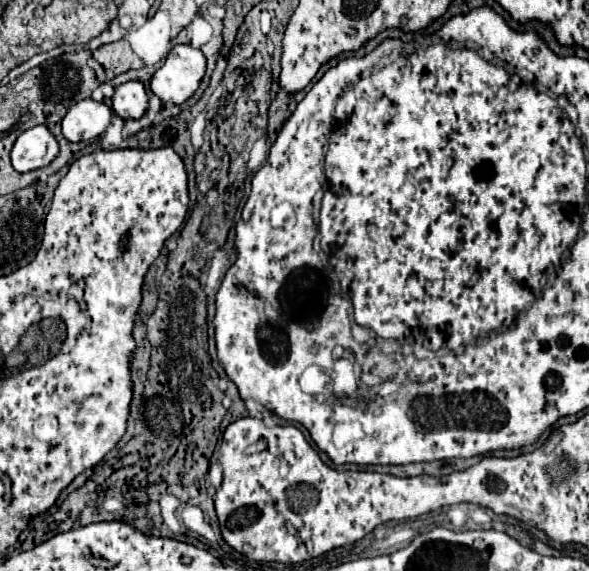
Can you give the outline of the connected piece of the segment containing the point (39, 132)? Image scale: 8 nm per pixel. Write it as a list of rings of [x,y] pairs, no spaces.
[[[41,124],[25,130],[17,138],[11,150],[11,162],[17,172],[31,172],[51,164],[57,154],[59,154],[59,144],[55,136],[47,126]]]

